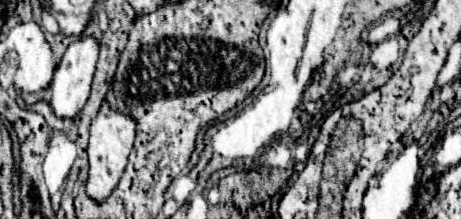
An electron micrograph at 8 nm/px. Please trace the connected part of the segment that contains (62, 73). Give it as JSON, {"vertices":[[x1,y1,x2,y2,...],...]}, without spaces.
{"vertices":[[84,36,84,38,76,40,74,44,70,44,68,50,64,52,64,58,54,72,54,80,50,86,50,92,52,92,50,106,58,118,76,118,78,112,82,110,82,106,86,104,86,100,90,96,92,76,96,70,96,60,98,60,98,42,94,38]]}

